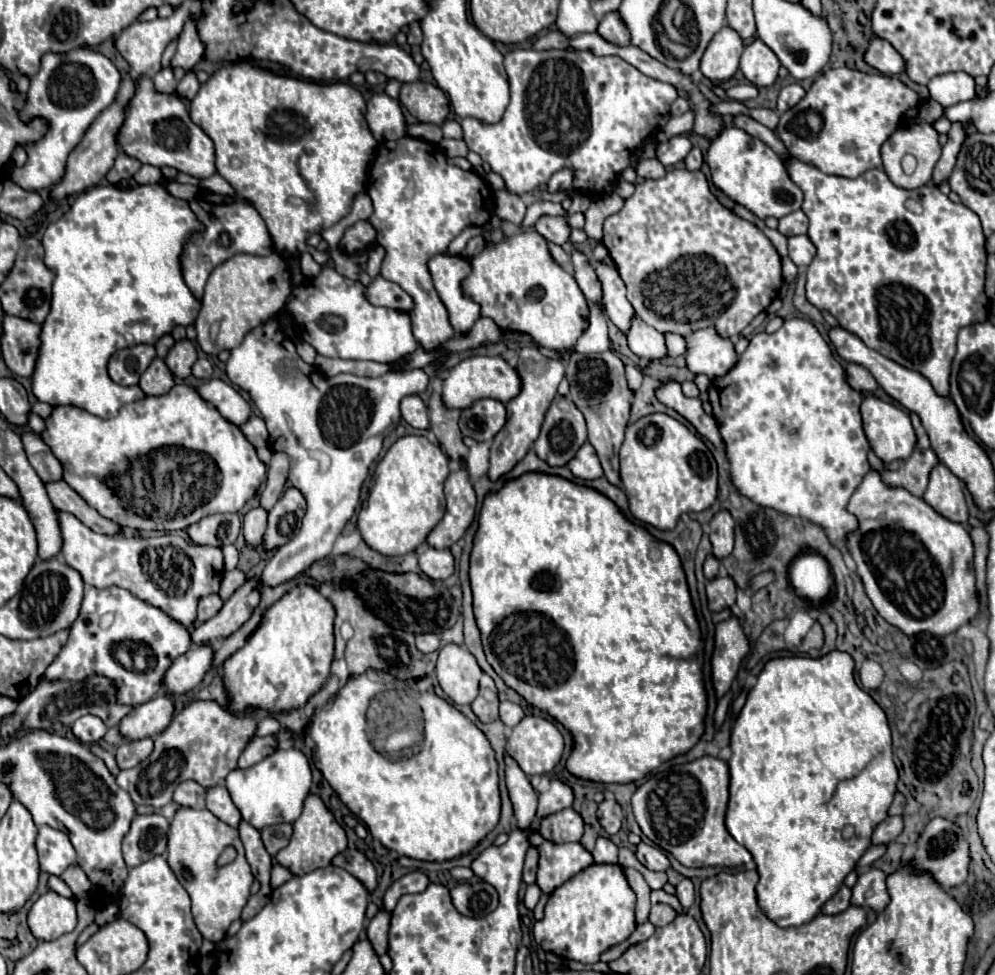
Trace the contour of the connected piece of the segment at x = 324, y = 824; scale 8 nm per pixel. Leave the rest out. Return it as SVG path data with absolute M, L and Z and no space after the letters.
M308 795L304 801L302 815L292 823L292 839L290 843L276 853L276 861L284 867L288 867L294 875L304 875L320 867L328 867L330 859L346 849L346 833L342 825L336 821L334 813L324 805L324 801L318 795Z

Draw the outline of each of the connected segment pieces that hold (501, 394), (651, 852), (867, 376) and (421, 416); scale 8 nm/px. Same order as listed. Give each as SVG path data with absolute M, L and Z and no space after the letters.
M476 355L470 359L460 361L456 367L448 371L448 377L442 383L442 401L446 409L466 409L474 401L492 397L502 403L510 401L520 391L520 379L516 369L512 369L502 357L488 357L488 355Z
M640 843L638 849L636 849L636 857L638 861L652 869L652 871L666 871L670 867L670 861L666 857L666 853L658 847L652 847L652 845L646 845L646 843Z
M848 363L846 379L848 379L852 389L862 391L862 393L872 393L878 387L878 383L872 377L872 373L868 369L864 369L862 365L856 365L856 363Z
M406 395L400 403L400 411L402 417L416 429L428 429L430 421L428 421L428 411L424 401L420 399L420 395Z

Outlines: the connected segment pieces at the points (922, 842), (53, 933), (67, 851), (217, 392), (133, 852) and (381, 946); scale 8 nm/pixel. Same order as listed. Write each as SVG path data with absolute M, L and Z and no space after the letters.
M932 819L918 839L918 849L912 861L916 863L916 871L930 871L942 887L956 887L964 883L968 877L968 863L970 863L968 843L962 837L960 827L956 827L952 821Z
M54 891L42 895L28 913L30 931L40 941L52 941L64 933L74 931L76 921L76 901Z
M48 825L38 827L36 851L40 857L40 869L50 875L62 875L68 865L76 863L76 851L68 835Z
M210 379L198 387L198 393L212 403L224 419L234 425L244 425L252 417L250 403L228 383L220 379Z
M158 813L136 815L132 819L130 831L122 841L122 853L128 867L136 867L146 859L162 855L166 851L168 819Z
M384 909L378 911L378 915L366 927L366 935L378 955L384 955L388 951L388 929L390 929L390 913Z

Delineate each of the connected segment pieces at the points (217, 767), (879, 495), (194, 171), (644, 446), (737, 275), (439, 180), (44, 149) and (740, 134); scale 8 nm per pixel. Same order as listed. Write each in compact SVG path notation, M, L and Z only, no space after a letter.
M190 701L172 723L154 737L154 751L138 767L120 771L116 783L136 805L162 807L172 801L172 793L182 781L196 781L202 787L222 785L226 775L236 769L238 757L254 737L256 719L240 711L230 711L216 701Z
M870 471L864 477L846 509L858 519L858 529L846 535L846 551L856 563L868 599L888 623L896 625L906 635L950 635L978 615L974 545L966 525L942 517L922 497L912 495L904 487L888 485L876 471Z
M140 75L136 81L134 97L126 103L126 117L116 133L118 147L140 163L156 167L174 167L180 173L206 179L216 173L214 165L214 145L212 139L190 119L190 113L184 101L176 93L160 93L154 87L154 81L146 75Z
M654 413L628 425L626 439L620 447L620 477L626 489L630 511L636 519L654 525L656 529L674 529L682 513L700 513L716 501L718 473L710 449L684 423L666 413Z
M670 169L662 179L646 179L644 183L636 185L634 195L624 201L624 207L618 213L610 215L604 221L604 239L602 239L602 243L608 249L612 261L618 267L618 273L622 275L622 279L624 279L624 283L628 287L628 299L630 299L636 315L640 319L644 319L648 325L652 325L654 329L658 329L660 333L672 331L672 333L678 333L678 335L688 335L690 331L694 331L698 327L710 327L710 325L714 325L720 331L722 337L736 337L736 335L740 335L752 323L752 319L758 313L762 313L772 303L772 299L778 297L780 287L782 287L780 255L774 249L774 245L770 243L770 239L756 225L752 225L752 223L736 217L732 211L728 211L726 207L722 207L718 203L718 199L712 195L712 191L708 187L708 181L706 181L706 177L704 177L702 171Z
M402 137L396 141L384 141L378 147L376 161L370 169L370 181L368 181L368 195L374 205L374 213L370 215L370 221L374 223L374 229L378 231L378 245L386 249L386 257L382 261L380 275L396 285L400 285L414 301L414 307L410 311L412 319L412 331L416 341L432 349L446 339L454 335L448 319L446 319L446 307L442 307L442 301L438 299L438 293L434 291L430 271L428 271L428 259L436 253L442 253L448 243L470 225L482 227L490 221L494 213L494 191L490 185L478 177L474 171L464 171L460 167L454 167L446 161L446 155L442 149L428 141L420 141L414 137Z
M78 47L62 55L44 55L40 71L34 77L30 77L28 99L20 115L22 119L32 119L34 115L48 119L50 131L36 145L26 147L28 163L18 173L14 173L14 183L34 193L58 183L58 179L64 175L68 153L78 145L92 121L114 103L120 91L120 83L122 75L118 67L106 55L92 51L88 47Z
M726 127L716 139L712 139L706 153L706 163L710 167L714 187L728 195L732 201L744 205L760 219L780 219L792 211L798 211L802 205L802 191L788 177L782 159L766 143L738 127Z

